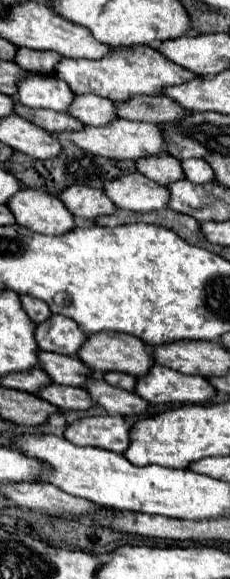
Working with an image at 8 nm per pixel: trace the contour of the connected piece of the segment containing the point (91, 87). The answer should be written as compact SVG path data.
M136 45L136 47L128 47L128 49L114 49L110 55L106 55L104 59L98 59L98 61L62 57L62 61L58 61L54 71L62 81L68 83L68 87L74 93L78 93L78 95L92 93L92 95L106 97L114 103L126 101L138 93L160 95L162 87L180 85L180 83L186 83L196 77L194 73L178 67L176 63L166 61L166 57L160 51L150 49L146 45Z

